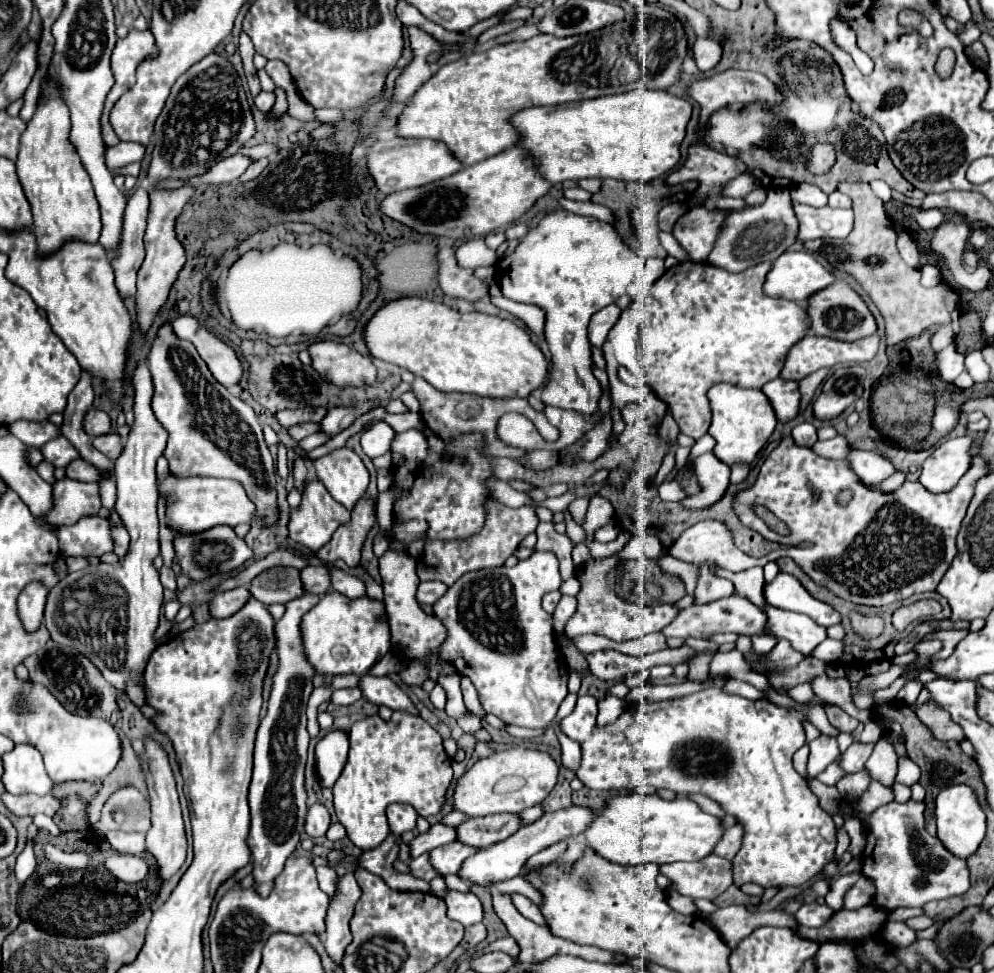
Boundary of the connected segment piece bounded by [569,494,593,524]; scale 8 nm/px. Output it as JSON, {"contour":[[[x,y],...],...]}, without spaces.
{"contour":[[[590,494],[588,496],[581,496],[581,498],[575,498],[571,504],[569,504],[569,512],[573,514],[573,518],[575,518],[575,522],[579,522],[579,524],[583,524],[583,516],[585,516],[585,512],[587,512],[587,508],[589,506],[589,500],[593,496]]]}

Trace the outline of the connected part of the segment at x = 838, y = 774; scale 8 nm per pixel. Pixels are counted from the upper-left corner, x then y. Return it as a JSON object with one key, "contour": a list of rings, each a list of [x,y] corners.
{"contour":[[[835,760],[835,762],[831,762],[831,764],[827,766],[825,774],[819,776],[819,780],[821,780],[823,784],[827,784],[827,786],[835,786],[843,776],[845,776],[845,770],[839,766],[839,760]]]}

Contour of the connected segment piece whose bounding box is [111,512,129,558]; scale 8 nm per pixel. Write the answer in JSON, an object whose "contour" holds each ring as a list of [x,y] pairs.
{"contour":[[[111,512],[111,520],[115,522],[115,554],[123,558],[123,554],[127,554],[129,550],[129,534],[125,526],[119,522],[119,516],[115,512]]]}

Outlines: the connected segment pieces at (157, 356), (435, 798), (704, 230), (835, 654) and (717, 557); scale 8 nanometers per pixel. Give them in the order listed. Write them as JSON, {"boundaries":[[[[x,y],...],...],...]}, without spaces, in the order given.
{"boundaries":[[[[163,324],[159,328],[147,356],[147,364],[155,382],[155,416],[163,428],[169,430],[163,456],[169,462],[171,474],[177,478],[213,476],[239,480],[247,494],[251,494],[251,500],[259,506],[259,518],[273,524],[277,500],[275,462],[267,450],[261,424],[253,408],[211,378],[211,372],[197,354],[195,346],[177,338],[171,324]]],[[[393,712],[389,722],[369,716],[353,724],[349,740],[349,760],[333,786],[333,802],[337,818],[347,828],[347,836],[355,846],[373,850],[389,836],[385,816],[389,804],[411,804],[423,818],[435,816],[443,808],[453,768],[441,736],[421,716]]],[[[693,206],[677,220],[673,236],[689,252],[691,260],[705,262],[715,246],[723,222],[725,216],[721,212],[711,212],[705,206]]],[[[827,638],[825,642],[821,642],[815,648],[815,652],[813,652],[813,656],[817,660],[823,660],[823,662],[833,662],[833,660],[837,662],[841,658],[841,654],[843,654],[843,642],[831,640],[831,638]]],[[[701,520],[697,524],[693,524],[691,528],[687,528],[679,538],[677,542],[673,544],[671,548],[671,556],[683,560],[683,562],[689,562],[689,564],[703,564],[703,562],[715,562],[717,566],[729,570],[729,572],[743,572],[747,568],[753,568],[753,566],[765,566],[769,560],[767,556],[765,558],[751,558],[747,554],[743,554],[741,550],[737,550],[737,546],[733,544],[731,540],[731,534],[725,530],[725,526],[717,520]]]]}

